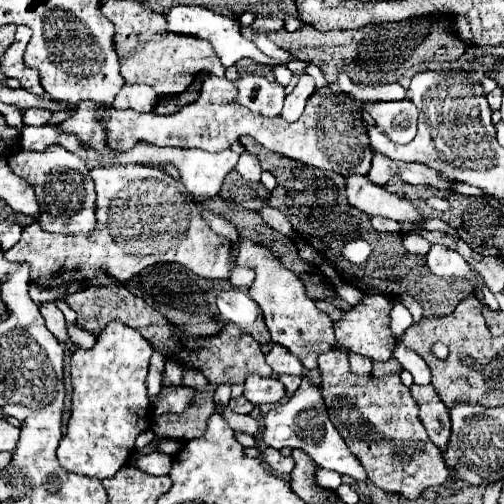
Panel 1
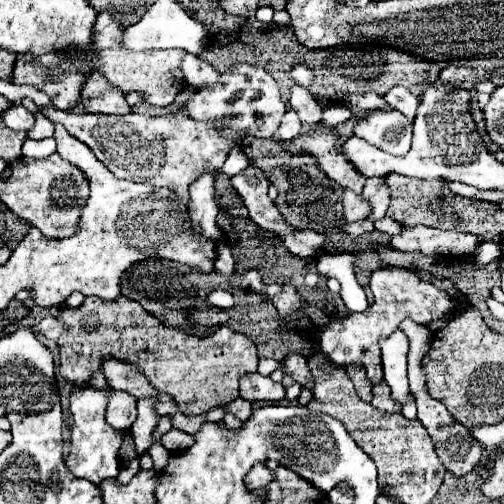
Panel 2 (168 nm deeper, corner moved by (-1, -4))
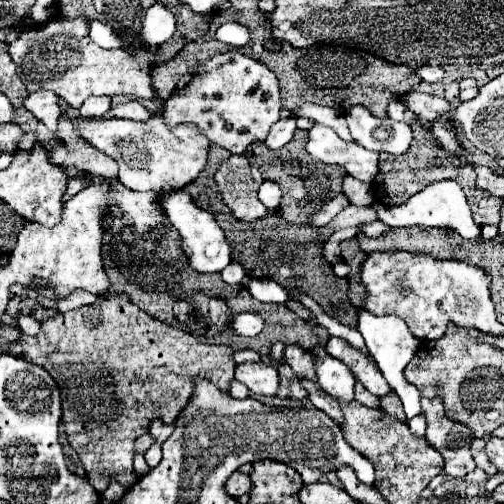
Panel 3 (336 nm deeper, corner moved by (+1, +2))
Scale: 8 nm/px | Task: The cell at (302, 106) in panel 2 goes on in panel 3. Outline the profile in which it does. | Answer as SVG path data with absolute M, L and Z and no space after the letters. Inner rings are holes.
M305 104L305 106L299 108L297 116L307 116L307 118L315 120L317 124L325 124L325 126L333 128L343 140L353 140L347 126L345 126L345 118L339 110L323 108L323 106L317 106L317 104Z

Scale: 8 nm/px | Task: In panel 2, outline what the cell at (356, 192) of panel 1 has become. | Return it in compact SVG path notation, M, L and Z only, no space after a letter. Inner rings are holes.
M349 190L343 192L343 208L345 208L347 222L363 220L363 218L369 218L371 214L371 204L367 204L367 200L363 200L361 194L349 192Z

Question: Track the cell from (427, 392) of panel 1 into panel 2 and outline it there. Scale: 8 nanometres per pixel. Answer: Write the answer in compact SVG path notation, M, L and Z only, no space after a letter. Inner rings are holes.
M407 318L401 322L399 328L405 330L405 334L407 334L409 342L411 342L411 350L409 350L409 386L411 386L411 394L413 394L415 400L417 400L417 418L419 418L419 422L427 428L427 432L429 432L433 444L435 444L435 450L437 450L437 454L439 454L443 466L445 466L449 472L457 474L457 476L465 476L467 472L471 472L471 470L475 468L477 462L481 462L483 450L481 450L481 446L477 444L477 440L471 436L471 432L469 432L465 426L461 426L459 422L453 420L453 416L447 412L447 408L443 406L443 402L431 398L429 392L427 392L427 380L425 380L425 376L423 376L421 358L423 358L425 352L431 348L431 336L433 336L433 334L431 334L425 326L421 326L421 324L417 326L417 324L413 324L413 320L407 320Z

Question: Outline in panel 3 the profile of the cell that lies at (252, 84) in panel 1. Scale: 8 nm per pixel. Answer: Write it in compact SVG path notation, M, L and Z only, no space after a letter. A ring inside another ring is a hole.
M215 54L207 62L191 66L179 80L165 102L163 118L169 128L177 124L195 124L209 138L209 142L243 154L251 144L263 142L269 128L279 120L281 98L277 76L261 62L241 54Z

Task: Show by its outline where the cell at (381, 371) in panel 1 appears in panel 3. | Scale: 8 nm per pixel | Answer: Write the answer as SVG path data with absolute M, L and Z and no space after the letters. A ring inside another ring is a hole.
M387 394L387 396L383 396L383 398L381 398L381 410L385 410L387 414L391 414L391 416L395 416L395 418L399 418L399 420L405 422L403 404L401 404L401 400L399 400L397 394Z

